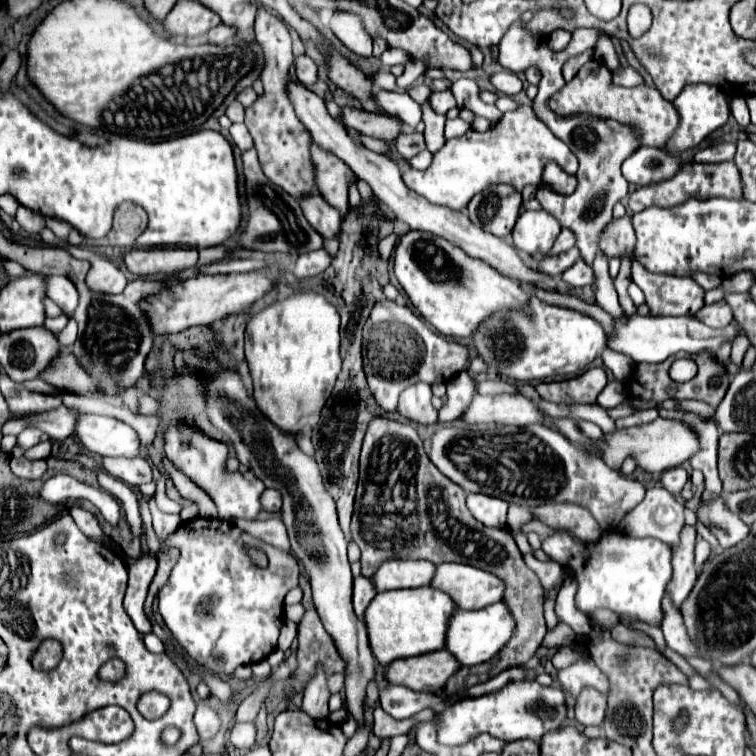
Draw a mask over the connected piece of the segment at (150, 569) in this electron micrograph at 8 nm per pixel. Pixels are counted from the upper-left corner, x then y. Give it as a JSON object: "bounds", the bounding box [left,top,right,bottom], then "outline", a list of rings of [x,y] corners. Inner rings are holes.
{"bounds":[124,546,158,635],"outline":[[[144,546],[140,558],[128,558],[128,590],[124,596],[124,610],[128,612],[135,628],[142,635],[152,631],[152,626],[144,614],[144,600],[148,586],[158,568],[158,556]]]}

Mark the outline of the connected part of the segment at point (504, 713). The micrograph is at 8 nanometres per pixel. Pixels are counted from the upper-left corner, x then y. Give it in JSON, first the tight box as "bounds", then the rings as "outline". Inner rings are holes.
{"bounds":[438,678,566,746],"outline":[[[526,678],[520,682],[508,682],[502,690],[484,694],[472,700],[464,700],[444,714],[440,714],[438,722],[438,742],[448,746],[458,746],[470,742],[480,732],[488,732],[502,740],[522,740],[532,738],[540,742],[544,732],[562,726],[566,720],[566,696],[560,688],[554,686],[540,686],[536,680]]]}

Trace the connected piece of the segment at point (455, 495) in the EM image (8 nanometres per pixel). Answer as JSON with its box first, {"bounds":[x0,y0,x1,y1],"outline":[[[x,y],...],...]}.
{"bounds":[350,416,546,696],"outline":[[[382,416],[372,418],[360,456],[360,482],[350,530],[352,540],[362,552],[362,574],[368,578],[372,578],[376,568],[386,560],[412,558],[430,560],[432,564],[464,562],[500,576],[504,582],[506,590],[502,602],[516,622],[512,638],[492,660],[472,668],[460,668],[446,682],[446,696],[452,696],[458,690],[468,690],[478,682],[486,682],[506,668],[522,666],[536,654],[546,634],[542,614],[544,588],[538,576],[524,564],[514,538],[506,528],[486,528],[470,514],[466,508],[466,492],[442,472],[436,472],[418,432],[410,424]]]}

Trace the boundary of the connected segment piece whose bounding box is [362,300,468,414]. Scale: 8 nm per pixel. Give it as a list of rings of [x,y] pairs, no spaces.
[[[380,300],[362,328],[362,362],[372,398],[384,412],[392,414],[396,412],[398,396],[406,386],[416,382],[448,382],[452,376],[462,372],[468,362],[468,350],[462,344],[436,334],[408,306]]]

